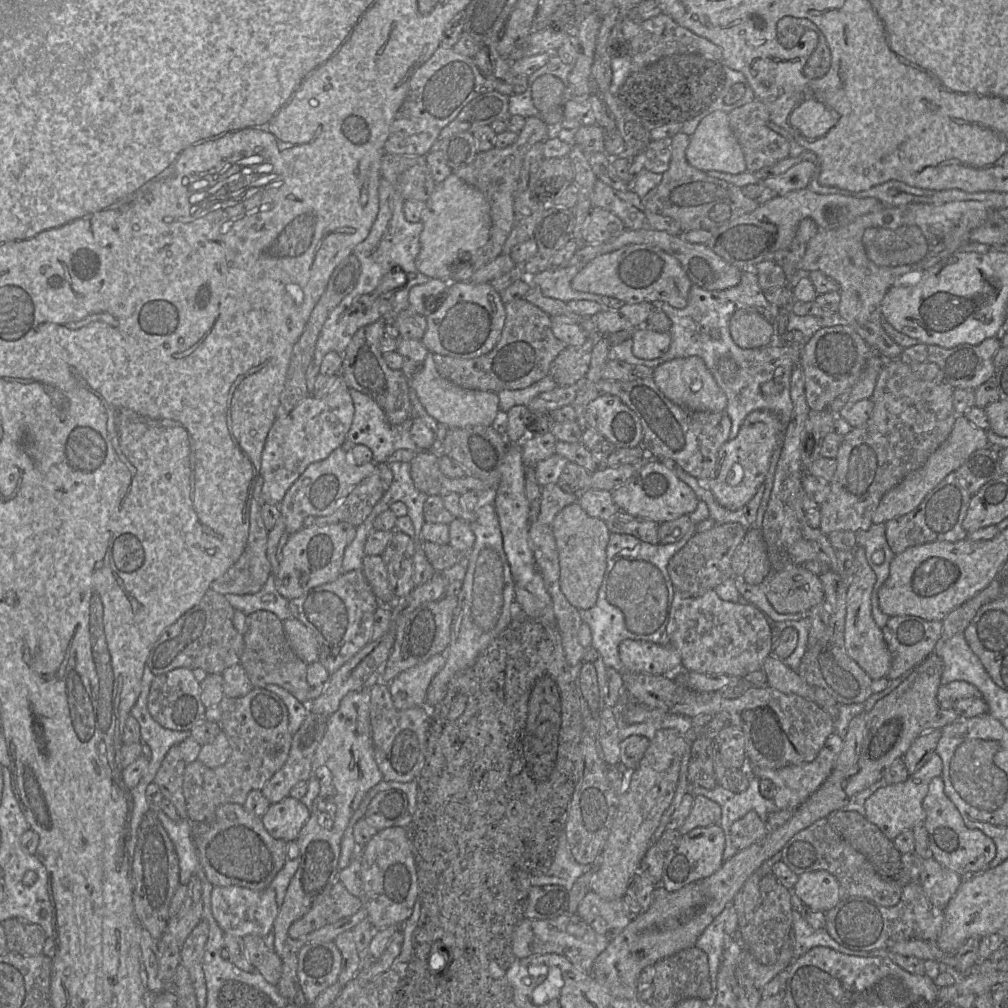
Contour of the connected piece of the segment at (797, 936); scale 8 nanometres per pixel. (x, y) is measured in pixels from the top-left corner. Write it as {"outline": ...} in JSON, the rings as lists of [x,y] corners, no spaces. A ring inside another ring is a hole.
{"outline":[[[794,908],[792,910],[792,917],[794,929],[794,958],[798,958],[807,953],[809,950],[813,949],[814,947],[819,946],[829,947],[847,955],[858,957],[870,957],[870,951],[853,949],[839,944],[828,934],[825,928],[813,928],[803,918],[799,911],[797,911]]]}

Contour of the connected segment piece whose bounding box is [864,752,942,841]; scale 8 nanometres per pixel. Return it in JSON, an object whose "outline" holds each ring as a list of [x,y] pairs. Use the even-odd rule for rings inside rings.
{"outline":[[[934,752],[930,759],[904,782],[885,785],[879,788],[865,801],[865,817],[879,827],[892,841],[903,831],[910,829],[925,819],[923,801],[928,793],[931,780],[942,775],[942,760]]]}

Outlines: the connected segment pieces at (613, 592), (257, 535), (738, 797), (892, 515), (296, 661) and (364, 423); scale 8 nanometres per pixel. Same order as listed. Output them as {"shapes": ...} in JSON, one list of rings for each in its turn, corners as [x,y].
{"shapes":[[[[610,534],[606,547],[606,570],[593,607],[578,610],[592,635],[591,647],[601,656],[606,667],[625,671],[619,658],[618,645],[626,639],[670,645],[666,625],[674,588],[667,566],[694,534],[686,534],[672,544],[652,545],[631,535]]],[[[259,476],[253,489],[253,497],[249,511],[249,531],[245,549],[239,559],[219,578],[214,580],[209,588],[220,594],[255,594],[265,585],[271,574],[271,564],[267,558],[268,530],[262,519],[262,506],[265,504],[261,497],[263,478]]],[[[747,763],[746,766],[740,769],[749,774],[749,786],[740,793],[734,793],[721,785],[717,785],[713,789],[706,789],[688,784],[687,793],[693,796],[705,796],[719,804],[721,808],[721,818],[718,825],[723,829],[725,835],[724,861],[738,852],[730,836],[730,828],[735,821],[742,818],[749,811],[755,811],[761,820],[766,823],[769,813],[777,810],[773,799],[767,799],[761,795],[759,778],[750,775],[751,765]]],[[[959,414],[948,438],[928,458],[925,464],[907,475],[883,496],[873,515],[872,523],[886,523],[913,511],[947,475],[956,472],[972,453],[989,447],[989,444],[986,430],[975,427],[966,419],[964,414]]],[[[259,610],[251,613],[247,615],[247,631],[243,638],[244,650],[240,664],[255,688],[265,688],[268,684],[275,684],[286,689],[300,702],[310,703],[307,683],[308,664],[291,648],[283,630],[283,621],[270,611]]],[[[350,389],[350,395],[354,405],[354,416],[347,434],[348,445],[364,445],[373,453],[372,462],[379,464],[386,462],[388,457],[398,449],[407,449],[415,453],[420,449],[410,438],[411,419],[399,425],[393,425],[387,420],[383,409],[370,396],[355,389]]]]}

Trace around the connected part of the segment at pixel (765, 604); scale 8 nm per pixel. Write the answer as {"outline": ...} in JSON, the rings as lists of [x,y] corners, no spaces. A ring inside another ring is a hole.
{"outline":[[[774,570],[765,577],[758,585],[749,585],[742,578],[735,578],[735,587],[740,595],[749,603],[762,611],[765,615],[775,622],[783,621],[799,621],[807,616],[807,613],[796,614],[779,614],[777,613],[767,600],[766,594],[769,588],[770,581],[774,575]]]}

